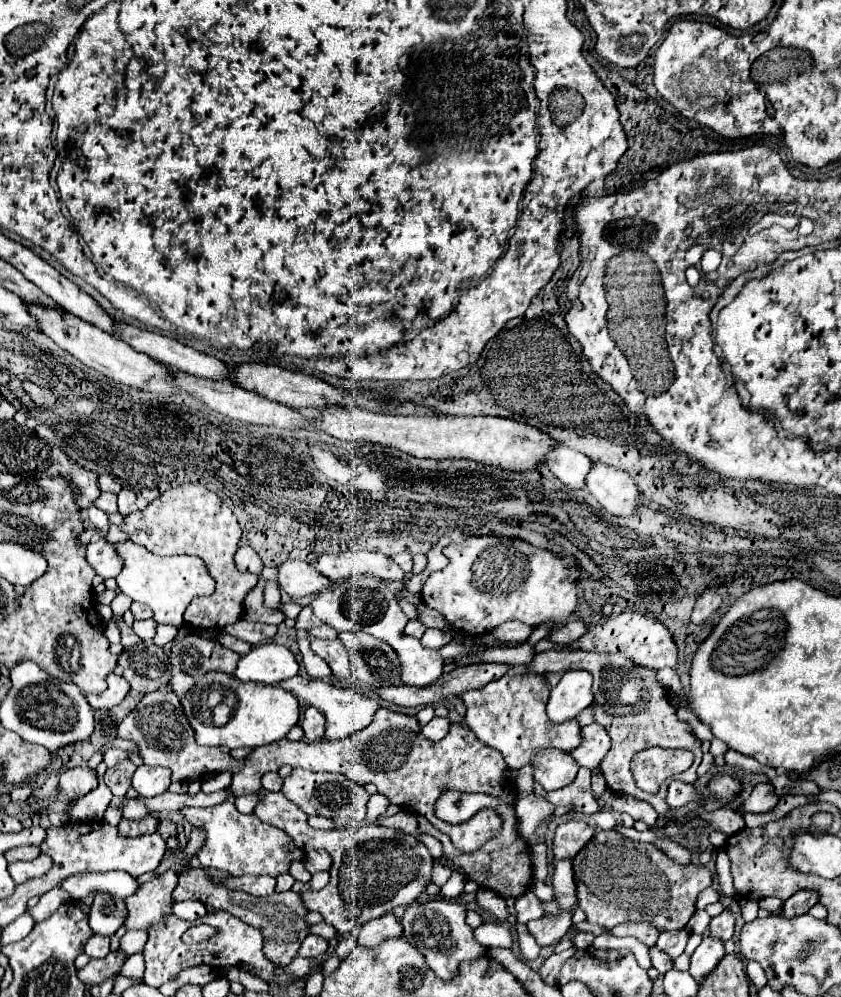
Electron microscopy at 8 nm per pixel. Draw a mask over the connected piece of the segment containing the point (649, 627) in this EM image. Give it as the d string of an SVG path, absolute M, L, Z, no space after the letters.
M625 611L615 619L603 619L599 613L593 617L591 625L589 625L589 633L583 635L577 643L571 645L573 649L587 649L587 651L595 651L595 653L623 653L627 655L635 665L645 667L645 669L675 669L677 667L677 647L671 639L671 633L667 631L667 627L663 627L661 623L647 619L645 615L639 615L635 611Z

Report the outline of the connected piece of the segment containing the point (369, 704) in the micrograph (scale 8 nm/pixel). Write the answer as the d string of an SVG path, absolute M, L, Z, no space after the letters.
M295 675L295 677L291 677L291 679L285 679L285 681L277 683L277 687L281 687L281 689L285 689L285 691L293 693L299 701L303 701L303 703L307 703L307 705L313 705L313 707L317 707L317 709L321 709L321 711L325 713L325 717L327 717L327 725L325 725L325 729L327 729L327 731L325 731L325 737L323 737L321 741L325 741L325 739L343 739L343 737L351 735L351 733L361 731L363 727L367 727L367 725L371 723L371 719L373 719L375 711L379 709L379 701L377 701L375 697L365 697L365 695L361 695L361 693L353 691L353 689L339 689L339 687L329 685L329 683L325 683L325 681L317 681L317 679L303 679L301 675Z

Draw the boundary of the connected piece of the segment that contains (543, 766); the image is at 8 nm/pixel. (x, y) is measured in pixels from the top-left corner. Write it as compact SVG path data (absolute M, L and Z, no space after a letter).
M555 749L537 751L531 765L535 767L533 779L541 783L545 791L559 789L561 785L571 785L579 771L579 765L575 763L575 759L571 759L569 753Z

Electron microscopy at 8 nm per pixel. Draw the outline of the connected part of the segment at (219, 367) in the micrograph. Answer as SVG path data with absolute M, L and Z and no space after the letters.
M119 323L119 333L123 335L123 341L129 343L135 351L141 351L141 353L147 353L149 357L153 357L155 361L161 361L161 363L167 363L179 371L187 371L189 375L195 375L195 377L203 377L203 379L215 379L215 381L225 381L225 383L233 383L231 377L233 377L233 371L219 359L211 357L211 355L205 355L201 351L195 351L183 343L179 343L177 339L171 339L167 335L159 335L159 333L149 333L149 331L143 331L143 329L137 329L133 325L127 325L127 323Z

